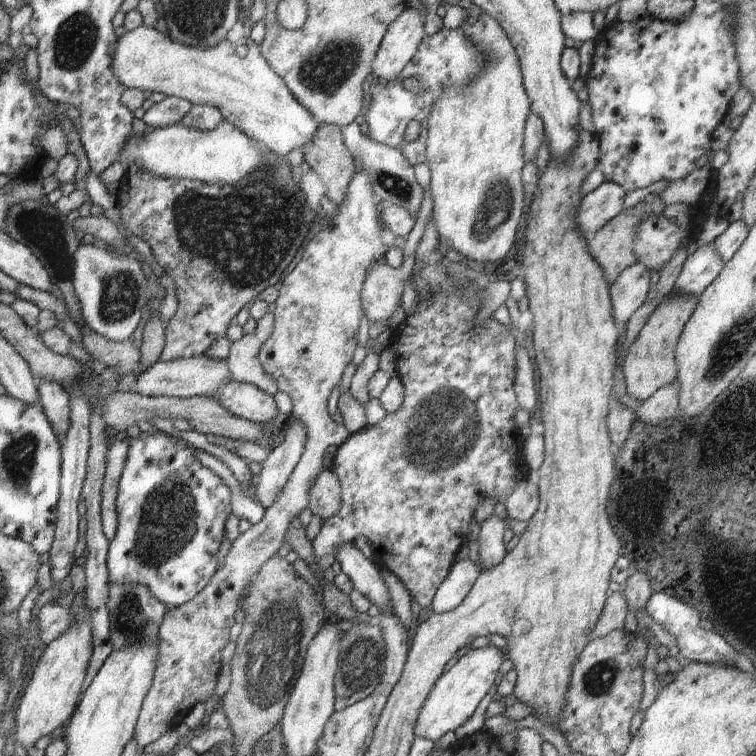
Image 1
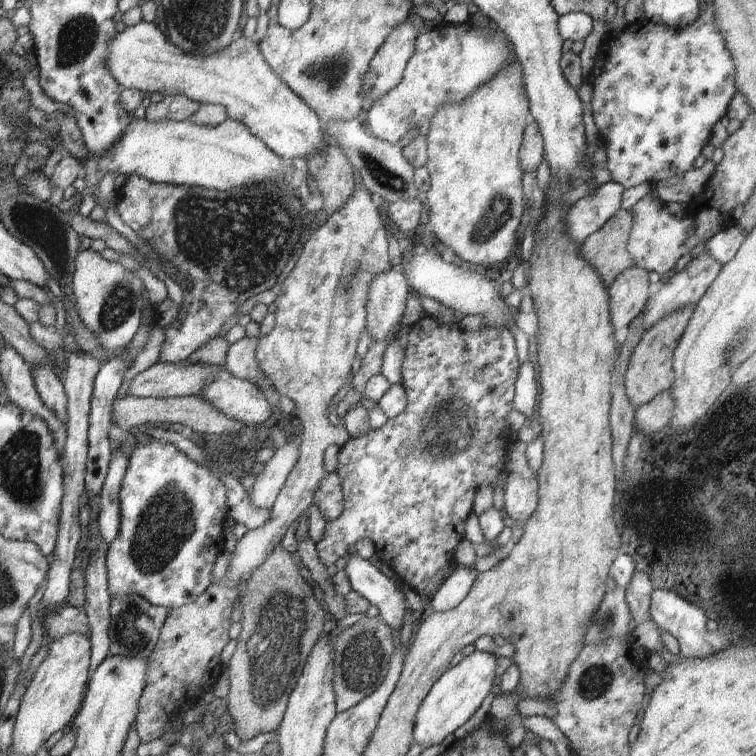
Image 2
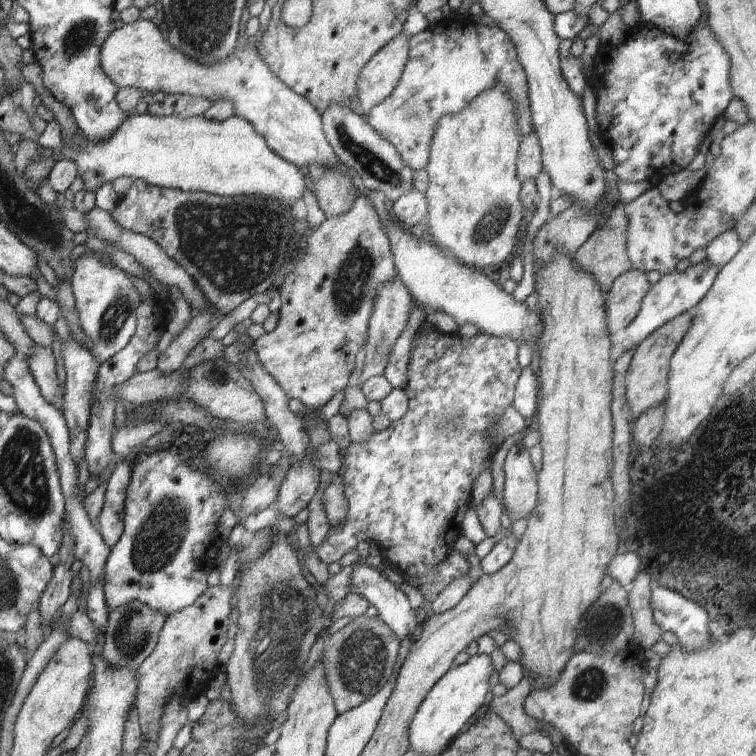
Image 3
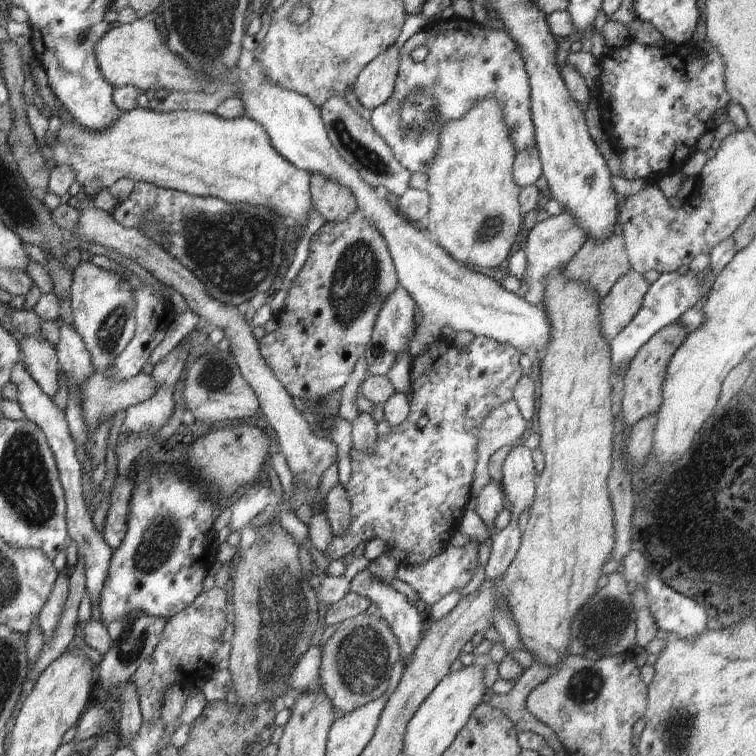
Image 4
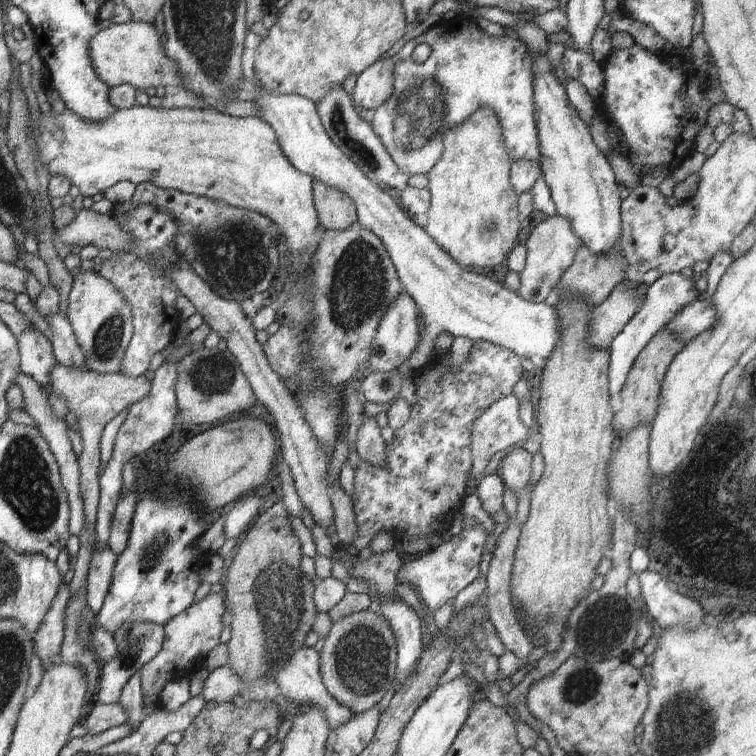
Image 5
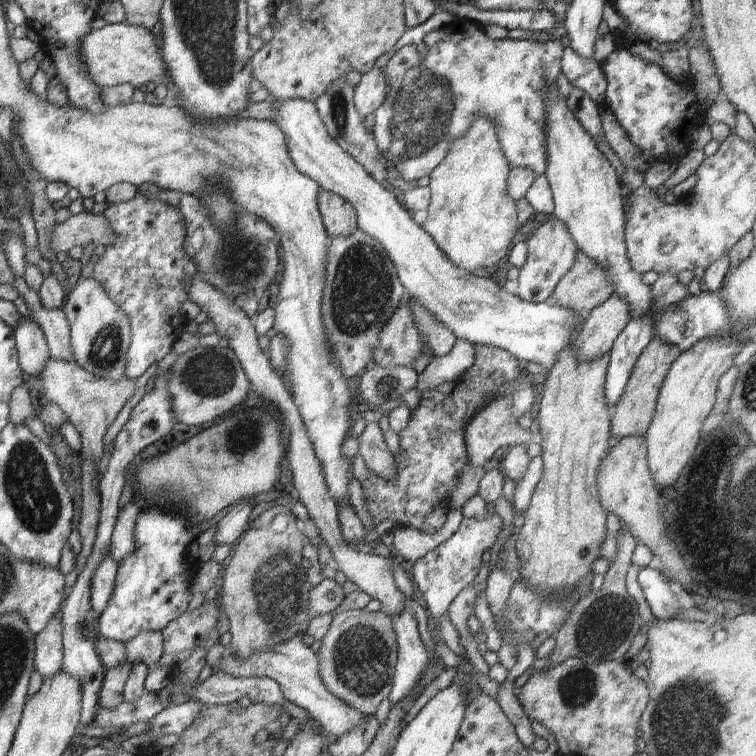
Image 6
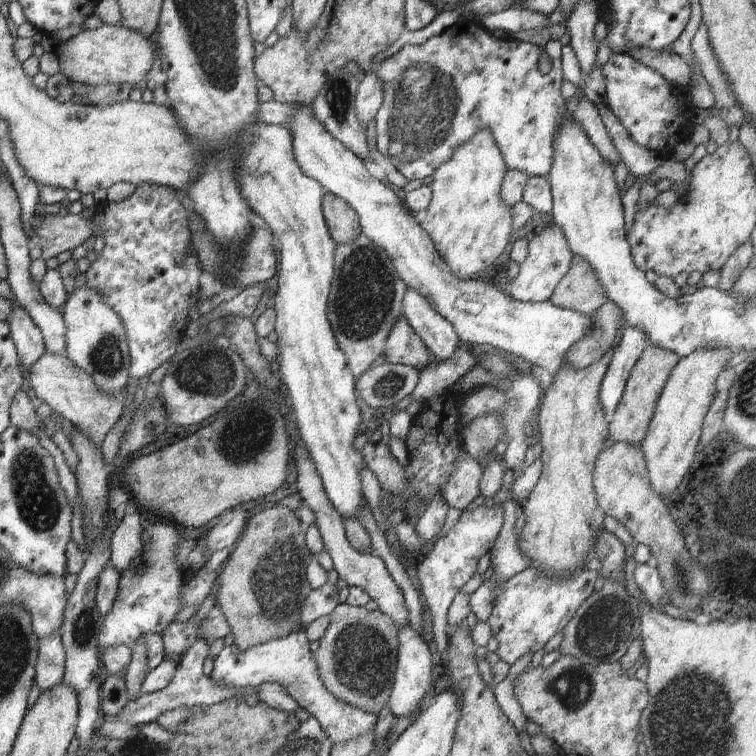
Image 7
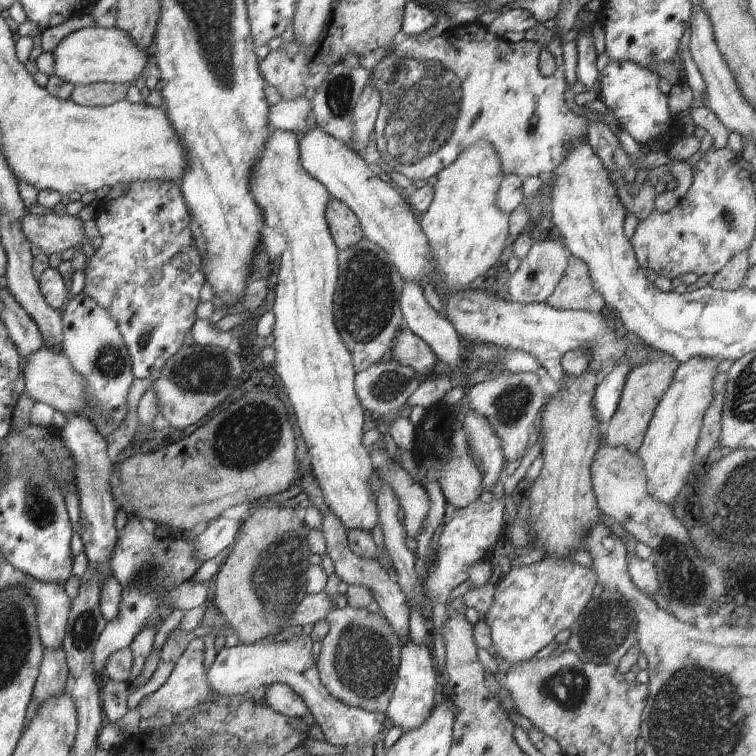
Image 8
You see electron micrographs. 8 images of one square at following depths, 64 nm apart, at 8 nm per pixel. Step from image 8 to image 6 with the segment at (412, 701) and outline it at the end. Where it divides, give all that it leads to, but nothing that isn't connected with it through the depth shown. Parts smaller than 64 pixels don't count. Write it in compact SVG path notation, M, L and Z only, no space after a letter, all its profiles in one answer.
M405 609L390 618L397 638L397 660L393 666L395 673L389 694L394 704L403 701L414 689L417 689L429 658L411 611Z

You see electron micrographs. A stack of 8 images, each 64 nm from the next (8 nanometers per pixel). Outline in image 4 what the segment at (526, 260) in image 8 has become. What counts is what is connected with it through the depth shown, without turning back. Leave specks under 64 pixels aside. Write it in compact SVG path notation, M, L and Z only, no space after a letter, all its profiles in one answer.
M569 210L549 216L530 230L524 251L527 256L527 269L524 279L529 286L524 298L531 305L542 305L545 291L545 278L553 270L564 268L565 264L587 241L588 233L580 226L577 218Z

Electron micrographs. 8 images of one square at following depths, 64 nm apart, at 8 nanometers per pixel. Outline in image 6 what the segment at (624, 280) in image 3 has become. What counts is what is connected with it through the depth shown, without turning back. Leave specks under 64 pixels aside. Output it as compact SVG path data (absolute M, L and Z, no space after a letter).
M612 293L608 300L585 315L581 324L582 333L572 344L577 357L581 361L587 361L608 354L631 318L629 304Z

